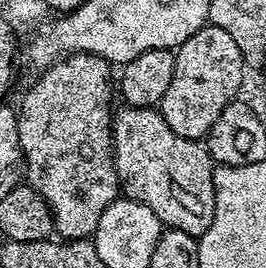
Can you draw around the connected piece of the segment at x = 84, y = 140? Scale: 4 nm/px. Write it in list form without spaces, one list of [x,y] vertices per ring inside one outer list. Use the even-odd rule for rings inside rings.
[[[73,53],[54,63],[46,66],[43,73],[31,85],[31,90],[23,97],[23,102],[17,105],[17,131],[19,132],[19,146],[23,152],[22,168],[25,170],[26,184],[32,185],[34,189],[43,196],[45,203],[51,208],[51,214],[55,220],[55,233],[60,238],[68,241],[87,239],[92,236],[101,219],[101,211],[109,207],[120,196],[119,176],[115,170],[115,144],[111,138],[111,122],[113,120],[113,108],[111,109],[111,93],[113,97],[113,69],[109,62],[103,57],[98,57],[92,53]]]

